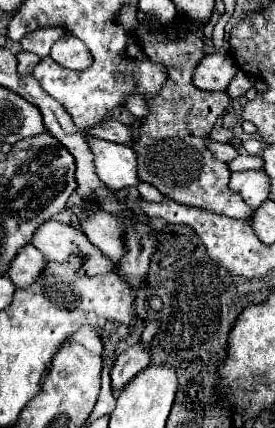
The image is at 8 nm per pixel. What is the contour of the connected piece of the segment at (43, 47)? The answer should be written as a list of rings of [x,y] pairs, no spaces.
[[[39,28],[39,30],[31,32],[31,34],[27,34],[21,40],[21,46],[23,46],[23,50],[35,52],[37,56],[45,58],[45,56],[49,56],[51,46],[59,38],[63,38],[63,34],[67,34],[67,30],[63,30],[63,28]]]

